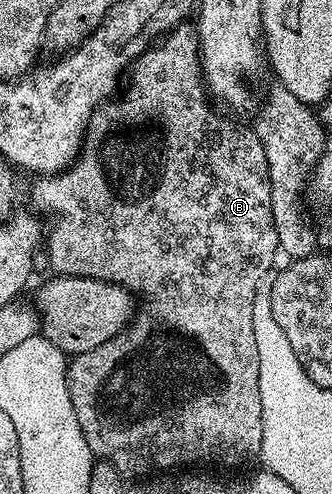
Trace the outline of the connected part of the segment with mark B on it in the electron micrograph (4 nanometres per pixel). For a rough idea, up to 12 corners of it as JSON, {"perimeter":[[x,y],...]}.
{"perimeter":[[191,23],[39,177],[62,276],[142,301],[71,357],[125,478],[262,446],[255,131]]}

